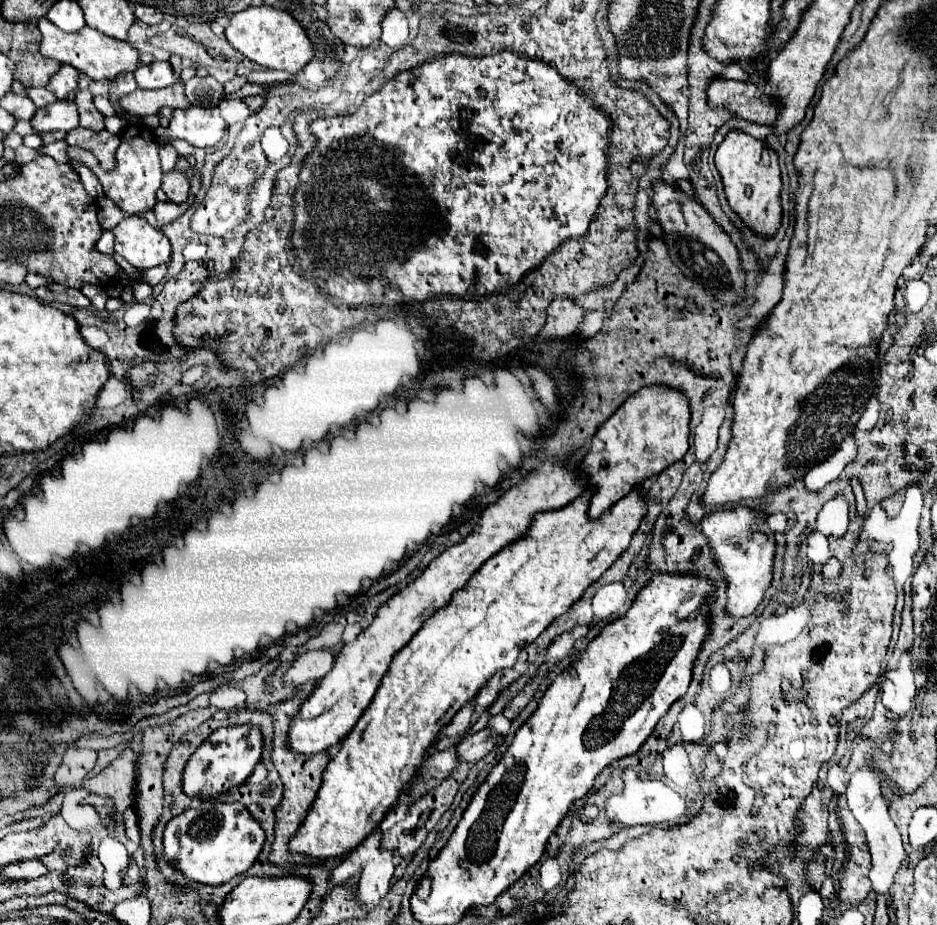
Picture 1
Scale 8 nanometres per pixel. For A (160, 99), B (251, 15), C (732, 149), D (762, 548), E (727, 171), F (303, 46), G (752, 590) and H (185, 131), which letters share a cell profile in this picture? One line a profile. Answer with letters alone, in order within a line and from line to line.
A
B F
C E
D G
H

